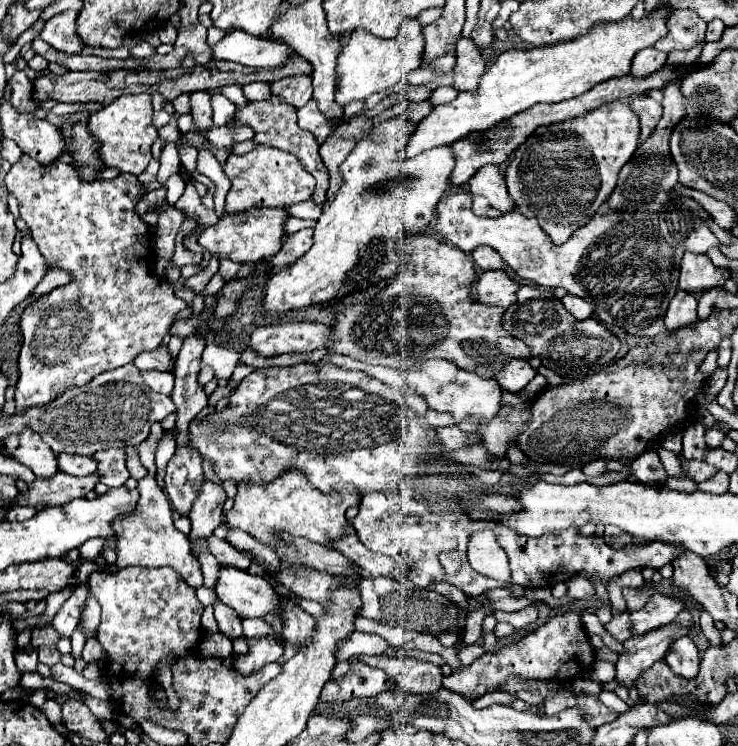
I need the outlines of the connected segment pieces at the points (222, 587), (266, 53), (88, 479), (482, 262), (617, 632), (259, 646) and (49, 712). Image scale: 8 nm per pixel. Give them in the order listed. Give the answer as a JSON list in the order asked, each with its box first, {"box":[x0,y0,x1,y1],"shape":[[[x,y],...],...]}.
[{"box":[216,567,284,619],"shape":[[[222,567],[216,593],[246,619],[264,619],[266,615],[282,619],[284,615],[284,597],[264,577],[236,567]]]},{"box":[212,31,294,67],"shape":[[[232,31],[228,33],[212,51],[214,59],[226,59],[226,61],[234,61],[240,65],[248,65],[248,67],[284,67],[286,63],[290,63],[290,59],[294,57],[292,47],[288,47],[286,43],[280,43],[276,39],[270,37],[256,37],[248,31]]]},{"box":[4,473,98,513],"shape":[[[56,473],[46,479],[36,479],[34,483],[28,485],[28,491],[22,491],[16,495],[14,501],[8,501],[4,505],[4,511],[8,513],[16,505],[32,505],[32,507],[66,505],[78,497],[84,497],[88,491],[94,489],[96,483],[98,483],[96,475],[74,477],[66,473]]]},{"box":[474,247,504,269],"shape":[[[478,247],[474,253],[474,263],[480,269],[504,269],[504,261],[500,259],[500,255],[496,255],[496,251],[492,251],[490,247]]]},{"box":[608,613,632,641],"shape":[[[622,613],[620,617],[614,617],[610,623],[608,623],[608,633],[614,637],[614,639],[618,639],[618,641],[624,641],[624,639],[628,639],[628,637],[632,637],[632,635],[628,635],[628,613]]]},{"box":[232,637,284,675],"shape":[[[254,637],[250,639],[250,649],[244,655],[236,655],[232,669],[240,675],[252,675],[260,671],[266,663],[278,661],[282,653],[284,651],[276,637]]]},{"box":[40,700,62,726],"shape":[[[47,700],[40,708],[54,726],[62,723],[61,706],[53,700]]]}]

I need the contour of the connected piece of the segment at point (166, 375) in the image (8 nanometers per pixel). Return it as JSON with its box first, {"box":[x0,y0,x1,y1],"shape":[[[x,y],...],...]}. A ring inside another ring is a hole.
{"box":[142,371,174,395],"shape":[[[146,371],[146,373],[142,373],[142,377],[152,391],[172,395],[174,373],[170,373],[170,371]]]}

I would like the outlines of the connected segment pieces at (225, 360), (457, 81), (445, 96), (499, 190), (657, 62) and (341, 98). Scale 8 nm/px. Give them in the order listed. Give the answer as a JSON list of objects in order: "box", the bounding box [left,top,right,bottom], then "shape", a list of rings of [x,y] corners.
[{"box":[201,331,241,381],"shape":[[[212,331],[206,335],[206,347],[202,354],[201,364],[210,365],[214,369],[214,377],[218,380],[229,381],[241,354],[233,349],[217,345],[215,337],[216,335]]]},{"box":[454,39,484,91],"shape":[[[460,39],[456,43],[456,67],[454,67],[454,87],[458,91],[472,91],[484,73],[484,59],[472,43],[472,39]]]},{"box":[430,85,458,105],"shape":[[[442,85],[442,87],[434,89],[434,93],[430,95],[430,101],[432,101],[434,105],[438,105],[438,103],[448,103],[448,101],[454,101],[456,95],[458,95],[458,91],[456,91],[454,87]]]},{"box":[468,167,516,213],"shape":[[[482,167],[468,181],[468,185],[470,185],[472,195],[484,195],[490,201],[490,205],[502,213],[508,213],[516,207],[508,195],[506,179],[500,167]]]},{"box":[632,47,666,77],"shape":[[[646,47],[642,51],[636,53],[634,61],[632,61],[632,75],[634,77],[646,77],[658,69],[662,69],[666,63],[666,53],[654,49],[654,47]]]},{"box":[336,19,424,107],"shape":[[[404,19],[400,25],[400,33],[396,39],[376,39],[366,31],[356,31],[350,35],[350,41],[344,45],[344,51],[338,59],[336,69],[336,103],[346,107],[352,101],[364,101],[374,93],[382,93],[388,87],[400,83],[410,71],[422,65],[424,53],[424,37],[422,27],[416,19]]]}]

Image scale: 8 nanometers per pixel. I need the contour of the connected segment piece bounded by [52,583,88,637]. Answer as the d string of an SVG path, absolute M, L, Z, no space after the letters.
M82 583L76 587L72 597L56 613L52 627L58 631L60 637L72 637L72 633L76 631L80 621L80 605L86 601L86 597L88 597L88 583Z

